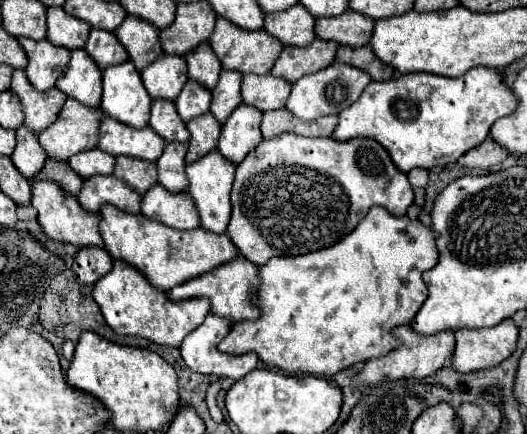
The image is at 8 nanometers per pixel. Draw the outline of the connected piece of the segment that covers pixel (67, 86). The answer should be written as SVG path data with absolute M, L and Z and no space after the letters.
M73 50L71 60L65 72L59 76L57 84L65 96L89 106L97 108L101 100L101 72L97 64L87 56L85 50Z

